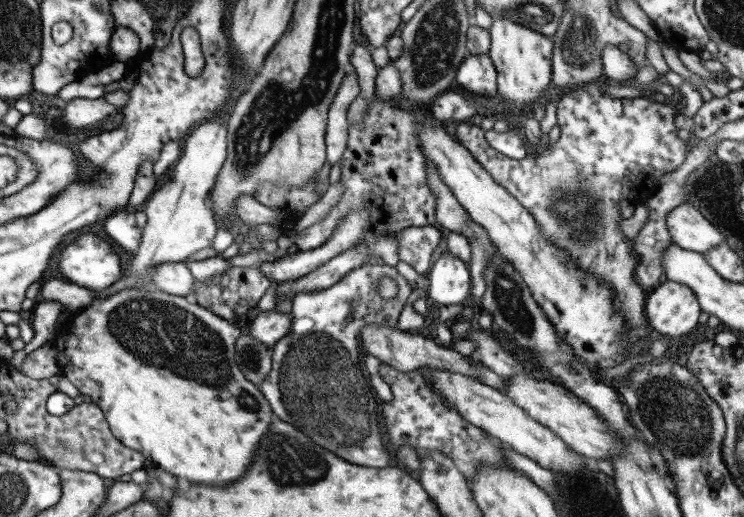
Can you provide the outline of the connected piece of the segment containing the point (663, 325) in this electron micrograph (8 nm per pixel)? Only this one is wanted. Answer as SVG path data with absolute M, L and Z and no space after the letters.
M663 280L645 300L645 314L656 336L682 336L700 320L698 299L691 288L678 282Z

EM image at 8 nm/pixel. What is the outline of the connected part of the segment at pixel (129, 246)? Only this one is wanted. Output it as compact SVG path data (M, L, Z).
M134 211L128 213L114 213L107 217L104 222L104 230L106 234L114 240L114 244L118 244L124 252L134 254L139 247L143 230L136 223Z

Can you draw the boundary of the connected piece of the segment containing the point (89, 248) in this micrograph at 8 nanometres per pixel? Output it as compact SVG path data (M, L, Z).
M82 234L78 240L68 244L60 252L58 268L68 282L82 288L89 288L91 291L101 291L108 286L113 286L120 280L120 276L124 272L120 256L114 251L114 248L95 234Z

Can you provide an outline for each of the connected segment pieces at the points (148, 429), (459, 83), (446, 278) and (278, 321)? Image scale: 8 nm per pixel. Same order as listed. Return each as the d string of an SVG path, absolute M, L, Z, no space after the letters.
M122 289L106 298L96 299L87 308L82 309L69 320L70 328L62 338L55 338L53 345L57 350L56 358L60 372L80 391L81 394L90 396L92 403L97 404L108 421L109 429L114 438L117 438L124 446L149 458L152 463L161 467L174 476L182 476L188 482L200 482L200 484L214 484L214 486L226 486L228 482L234 482L244 476L254 450L258 448L260 440L269 431L270 423L275 414L272 412L269 402L262 394L258 386L246 380L238 363L234 360L236 342L241 331L237 326L223 320L196 302L186 297L176 296L151 289Z
M487 54L466 57L456 71L454 87L493 97L497 93L497 70L492 59Z
M454 255L441 256L429 270L427 295L444 306L463 304L471 295L468 264Z
M274 310L260 312L252 322L249 334L260 344L273 348L278 340L288 335L291 325L290 314L282 314Z

